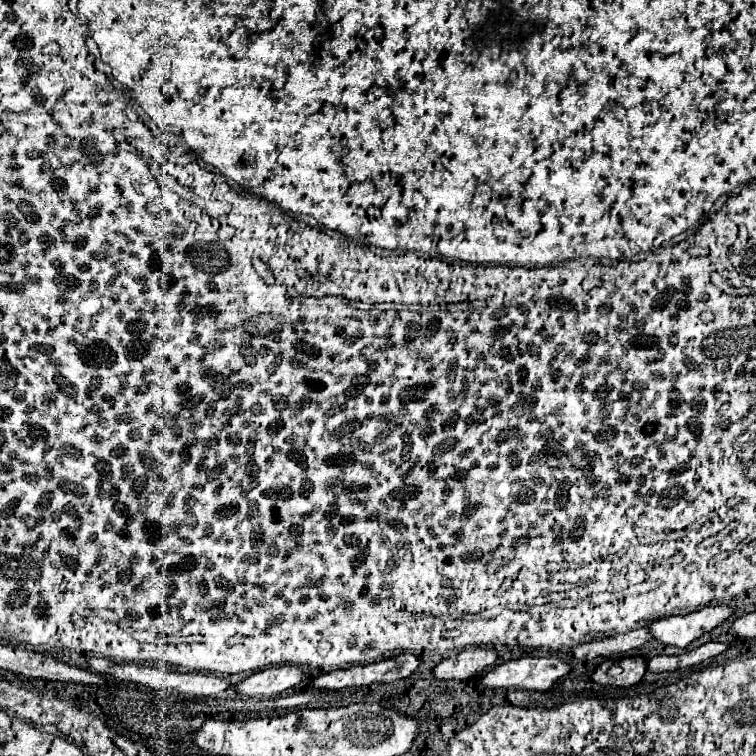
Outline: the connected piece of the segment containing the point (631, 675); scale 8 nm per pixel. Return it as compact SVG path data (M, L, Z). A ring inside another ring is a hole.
M629 657L629 659L621 659L621 661L607 659L593 673L593 681L599 685L631 687L643 679L645 671L647 669L645 669L643 657Z

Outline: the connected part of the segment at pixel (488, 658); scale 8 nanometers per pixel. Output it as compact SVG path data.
M469 647L467 651L461 651L459 655L443 659L433 669L433 675L437 679L461 679L463 681L463 679L479 675L483 669L493 665L495 659L497 659L497 653L493 649Z

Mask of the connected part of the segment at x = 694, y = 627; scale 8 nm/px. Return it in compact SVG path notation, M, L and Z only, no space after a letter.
M727 605L703 607L703 609L689 613L689 615L659 619L649 625L649 631L663 645L687 647L689 643L693 643L701 635L713 631L717 625L721 625L731 615L733 615L733 609Z

